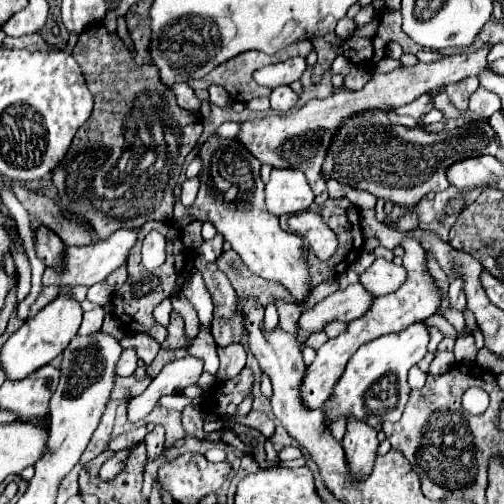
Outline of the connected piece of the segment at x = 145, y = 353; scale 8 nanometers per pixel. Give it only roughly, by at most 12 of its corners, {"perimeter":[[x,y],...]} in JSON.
{"perimeter":[[145,334],[126,335],[123,349],[134,347],[149,365],[161,345]]}

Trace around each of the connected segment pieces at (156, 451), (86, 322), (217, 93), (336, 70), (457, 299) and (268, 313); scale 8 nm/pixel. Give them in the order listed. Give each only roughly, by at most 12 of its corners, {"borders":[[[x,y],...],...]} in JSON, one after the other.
{"borders":[[[157,430],[144,441],[147,464],[155,460],[164,449],[165,435]],[[103,308],[85,312],[79,334],[97,332]],[[221,86],[209,88],[209,102],[229,106],[231,98]],[[343,56],[333,61],[334,74],[344,77],[350,72],[352,62]],[[457,276],[449,284],[449,308],[465,310],[463,284]],[[277,306],[265,308],[264,326],[268,331],[277,328]]]}

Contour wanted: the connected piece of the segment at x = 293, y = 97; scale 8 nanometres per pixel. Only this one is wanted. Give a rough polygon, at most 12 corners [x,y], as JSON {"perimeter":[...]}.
{"perimeter":[[291,86],[271,92],[271,108],[287,112],[297,106],[299,94]]}

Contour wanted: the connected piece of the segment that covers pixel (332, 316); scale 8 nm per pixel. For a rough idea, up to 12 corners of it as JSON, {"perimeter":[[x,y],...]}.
{"perimeter":[[361,282],[337,290],[299,318],[297,342],[331,320],[349,322],[375,296]]}

